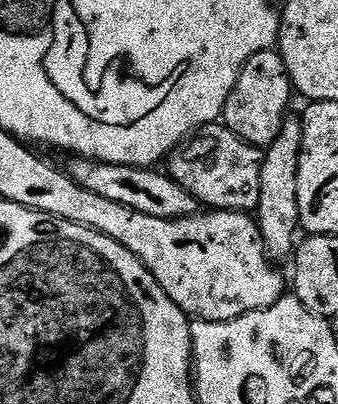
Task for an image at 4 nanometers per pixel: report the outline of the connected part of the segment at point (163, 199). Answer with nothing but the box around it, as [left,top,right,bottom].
[66,158,201,220]

